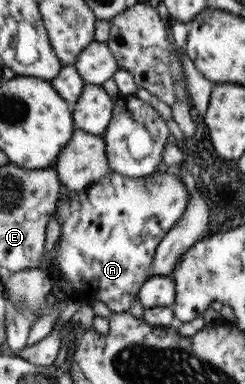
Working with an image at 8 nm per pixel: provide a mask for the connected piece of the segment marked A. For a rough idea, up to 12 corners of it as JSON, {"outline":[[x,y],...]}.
{"outline":[[107,172],[56,200],[53,275],[128,312],[185,184]]}

